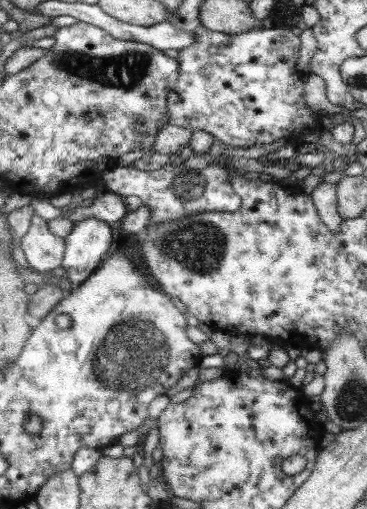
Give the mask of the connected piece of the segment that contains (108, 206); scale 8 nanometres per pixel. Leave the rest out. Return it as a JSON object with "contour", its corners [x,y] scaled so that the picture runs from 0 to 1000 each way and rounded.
{"contour":[[[283,379],[275,387],[256,387],[251,403],[240,407],[204,407],[177,420],[177,428],[196,438],[218,432],[256,428],[302,440],[338,430],[349,409],[322,381]]]}

